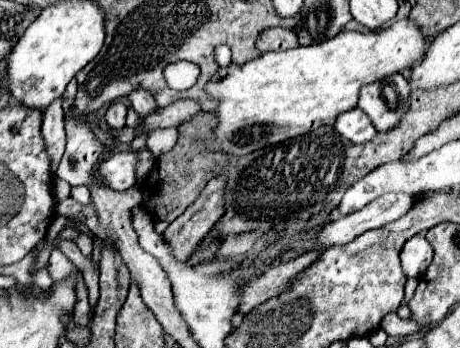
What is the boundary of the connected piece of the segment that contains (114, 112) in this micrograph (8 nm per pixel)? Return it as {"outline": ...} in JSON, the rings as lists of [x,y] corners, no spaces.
{"outline":[[[114,101],[108,107],[106,121],[108,121],[108,127],[110,127],[110,123],[114,123],[114,127],[122,127],[124,121],[126,121],[126,105],[122,101]]]}

